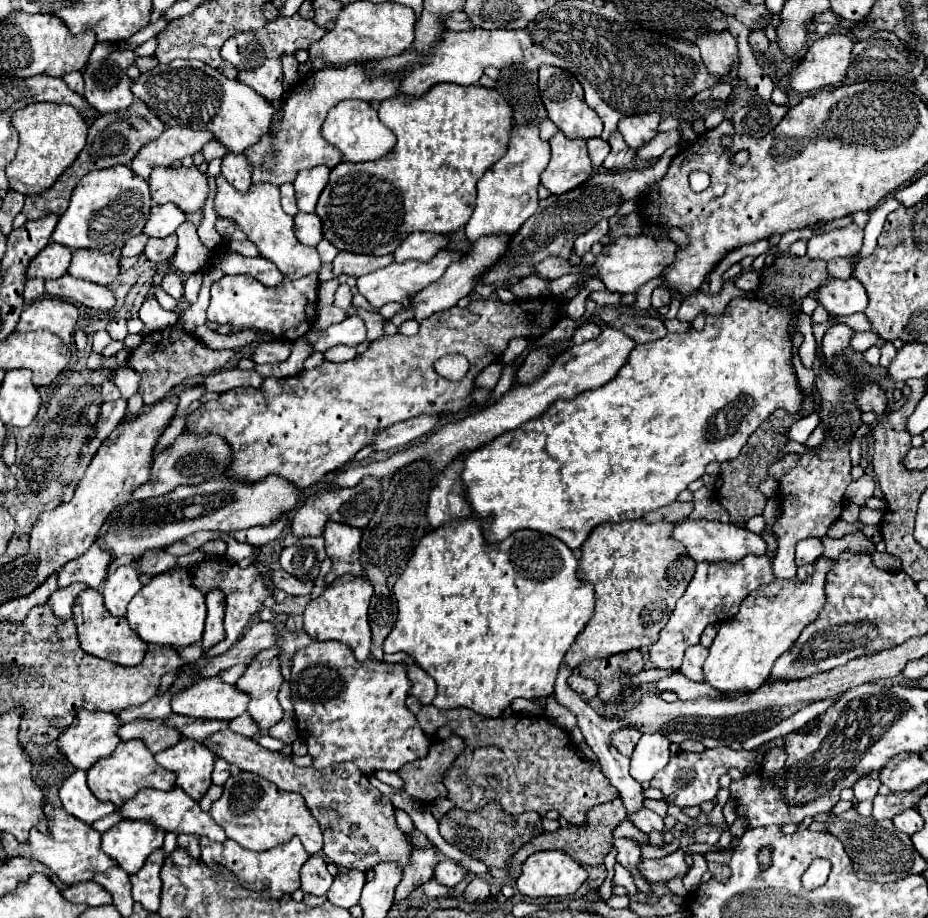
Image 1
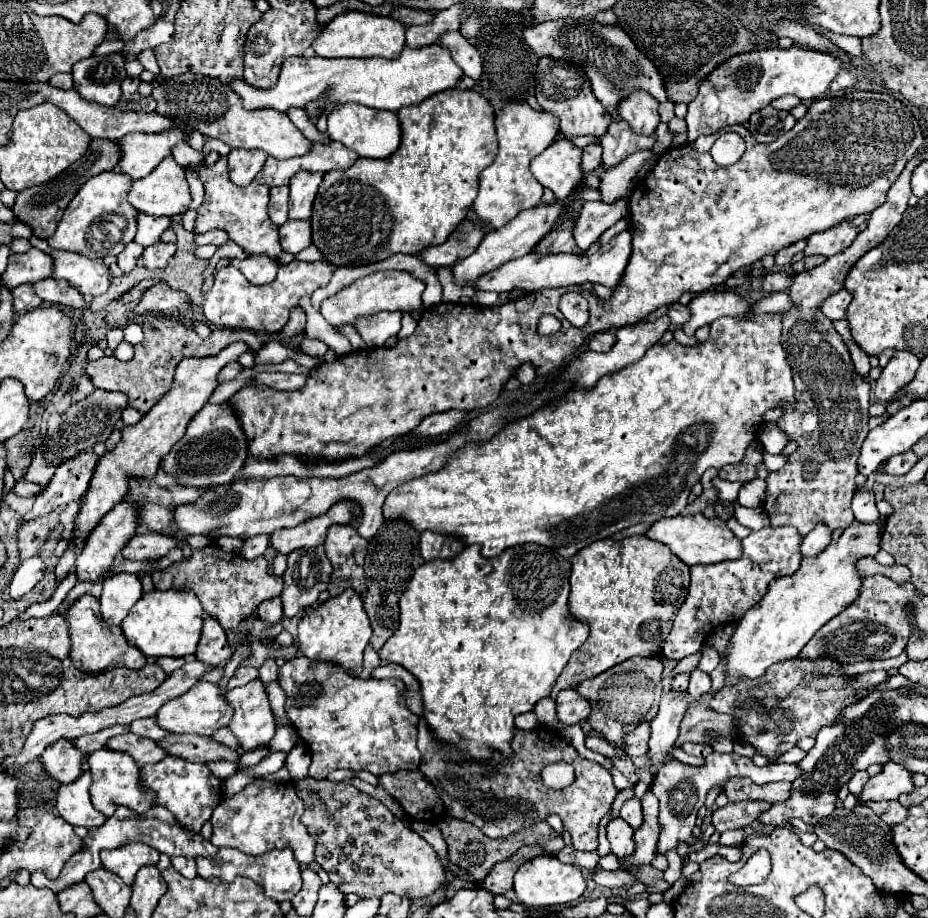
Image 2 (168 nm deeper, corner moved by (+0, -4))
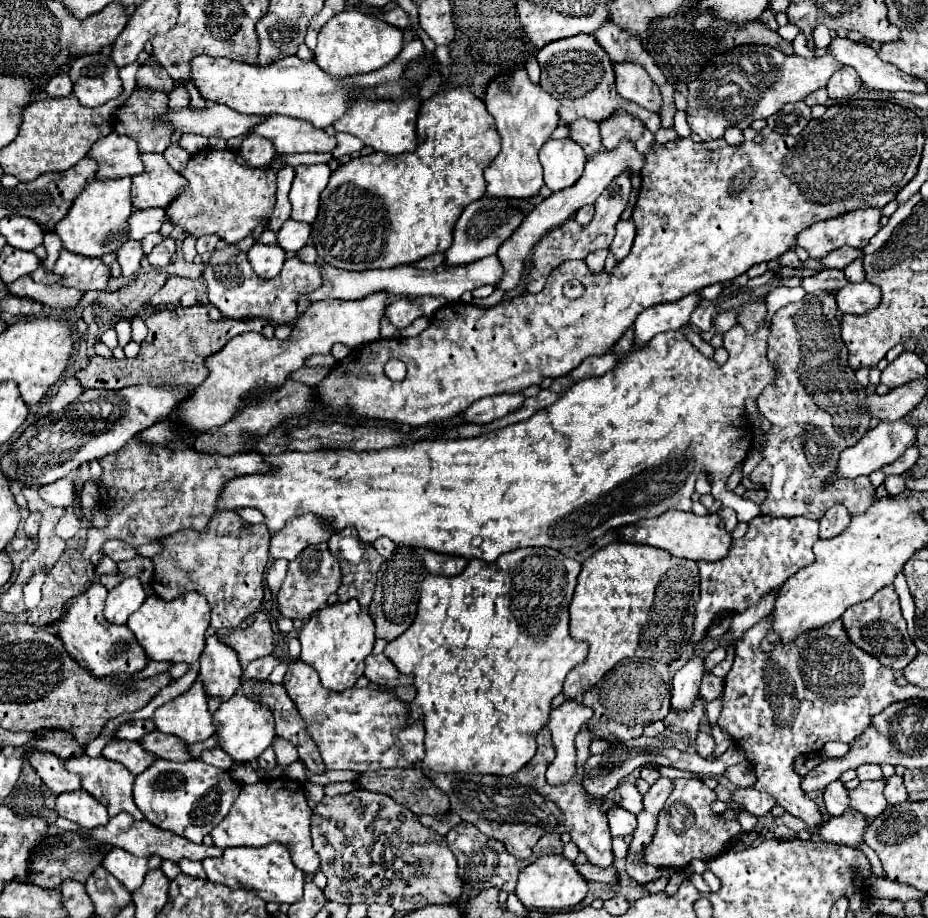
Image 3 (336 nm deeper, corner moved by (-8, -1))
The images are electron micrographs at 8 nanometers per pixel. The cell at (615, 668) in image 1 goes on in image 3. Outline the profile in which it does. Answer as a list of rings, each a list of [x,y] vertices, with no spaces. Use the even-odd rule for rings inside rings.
[[[624,659],[612,671],[608,671],[600,683],[592,685],[582,703],[594,709],[592,719],[588,719],[588,729],[596,739],[606,741],[630,741],[642,735],[642,729],[670,713],[670,671],[668,665],[654,659]]]

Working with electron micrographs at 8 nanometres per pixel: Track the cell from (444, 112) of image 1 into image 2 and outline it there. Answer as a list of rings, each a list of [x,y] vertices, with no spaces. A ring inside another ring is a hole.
[[[450,88],[432,94],[416,106],[398,112],[402,144],[386,160],[358,158],[348,170],[324,174],[312,208],[312,244],[334,266],[366,266],[392,254],[418,254],[428,246],[446,242],[452,230],[466,218],[478,196],[478,174],[492,164],[498,152],[494,132],[494,110],[488,100],[472,90]]]

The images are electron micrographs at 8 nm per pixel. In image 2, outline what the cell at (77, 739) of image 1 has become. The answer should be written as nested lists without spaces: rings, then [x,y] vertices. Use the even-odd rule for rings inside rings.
[[[58,740],[56,744],[44,750],[44,754],[40,756],[40,762],[44,770],[60,784],[70,784],[82,774],[82,768],[80,768],[82,758],[86,758],[86,754],[76,750],[70,740]]]

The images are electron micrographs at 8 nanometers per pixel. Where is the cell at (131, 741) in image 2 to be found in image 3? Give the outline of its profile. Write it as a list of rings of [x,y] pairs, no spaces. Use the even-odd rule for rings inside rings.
[[[112,739],[104,747],[102,755],[112,761],[120,761],[132,775],[140,775],[142,771],[146,771],[146,767],[150,767],[156,761],[152,753],[148,753],[140,745],[140,741],[126,741],[126,739]]]

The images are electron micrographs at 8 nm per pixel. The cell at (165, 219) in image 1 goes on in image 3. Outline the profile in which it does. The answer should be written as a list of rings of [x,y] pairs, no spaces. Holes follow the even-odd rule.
[[[136,209],[128,221],[130,223],[130,239],[142,241],[146,235],[160,231],[160,227],[166,219],[168,219],[168,215],[164,209],[144,209],[144,211]]]

